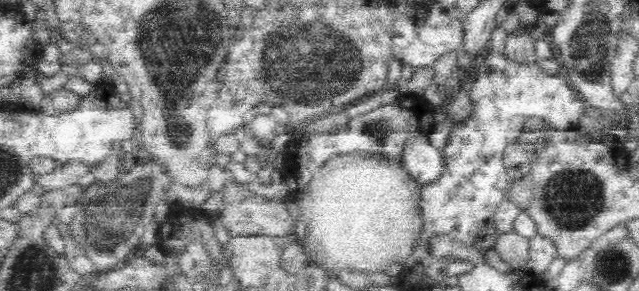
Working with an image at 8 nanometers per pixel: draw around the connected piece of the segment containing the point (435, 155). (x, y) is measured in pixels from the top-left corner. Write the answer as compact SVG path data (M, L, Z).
M416 136L406 142L400 162L410 177L423 186L440 179L445 171L443 151L436 149L426 136Z

